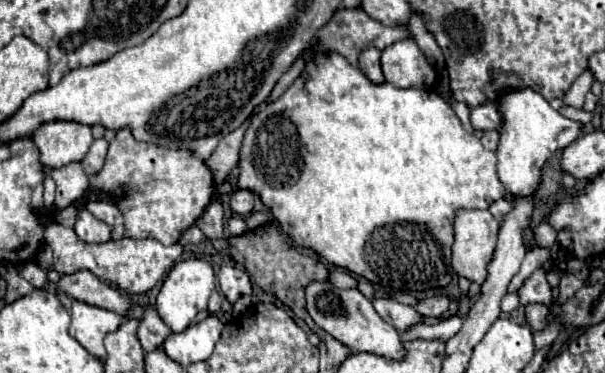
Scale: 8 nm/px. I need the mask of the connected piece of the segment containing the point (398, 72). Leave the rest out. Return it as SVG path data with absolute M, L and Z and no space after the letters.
M413 38L399 40L381 52L381 66L385 82L397 88L437 90L437 74L417 48Z

